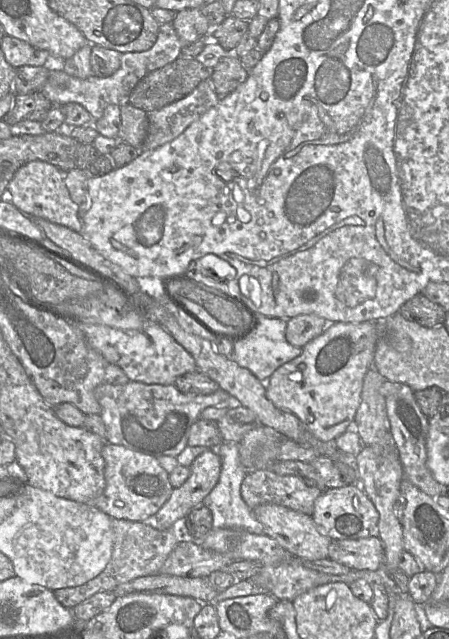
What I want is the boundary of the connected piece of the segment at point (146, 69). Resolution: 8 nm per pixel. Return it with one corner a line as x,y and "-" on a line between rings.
172,23
160,24
155,44
143,52
122,53
121,65
112,75
108,77
92,75
87,78
78,78
67,74
58,64
52,63
41,92
54,106
63,106
67,103
82,105
91,114
94,122
102,117
104,109
108,105
113,104
121,107
129,103
130,94
138,81
148,73
160,69
180,57
183,46
184,44
182,44

